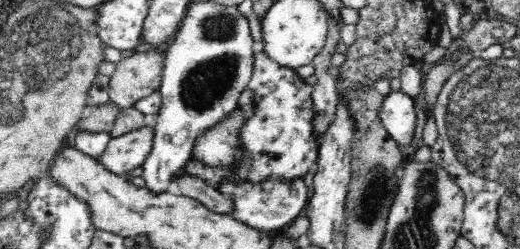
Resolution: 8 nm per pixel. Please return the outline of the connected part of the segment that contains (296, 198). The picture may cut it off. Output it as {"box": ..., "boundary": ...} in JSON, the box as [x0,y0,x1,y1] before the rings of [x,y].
{"box":[218,179,310,232],"boundary":[[[303,179],[293,180],[292,182],[265,180],[258,184],[225,182],[218,187],[218,190],[235,204],[235,213],[232,213],[232,216],[237,221],[243,222],[253,229],[270,232],[285,229],[296,217],[304,215],[310,201],[309,189]]]}

